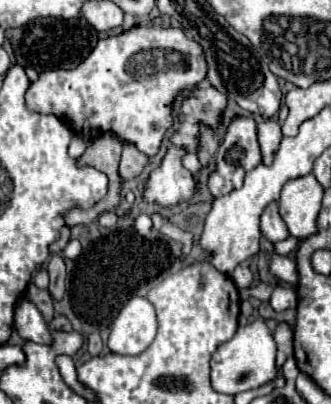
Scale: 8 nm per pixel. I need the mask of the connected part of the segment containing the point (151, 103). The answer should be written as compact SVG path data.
M135 26L117 36L109 36L97 42L93 52L73 70L45 70L33 80L25 94L25 104L29 110L39 114L53 114L67 122L73 134L83 134L87 138L97 132L113 132L119 140L135 144L139 152L155 156L161 148L165 132L173 126L173 102L175 98L191 86L197 86L207 74L207 62L203 58L201 46L187 38L181 28L159 28L159 26Z

